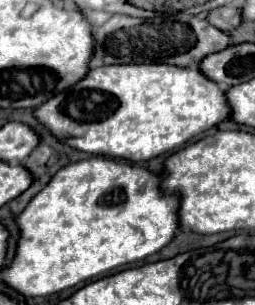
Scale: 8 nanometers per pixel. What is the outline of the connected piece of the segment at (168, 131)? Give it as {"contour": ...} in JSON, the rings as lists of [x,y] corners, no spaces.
{"contour":[[[129,63],[129,65],[103,65],[95,67],[75,87],[57,93],[43,103],[35,117],[61,141],[77,151],[89,155],[119,157],[129,161],[149,161],[157,155],[181,149],[193,137],[209,131],[221,121],[231,117],[231,105],[227,105],[225,89],[209,81],[201,71],[165,63]]]}

